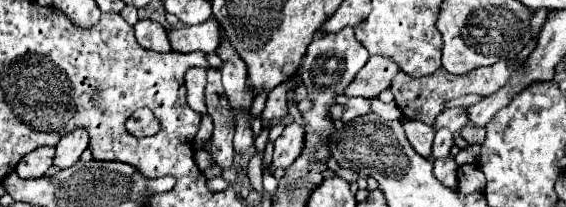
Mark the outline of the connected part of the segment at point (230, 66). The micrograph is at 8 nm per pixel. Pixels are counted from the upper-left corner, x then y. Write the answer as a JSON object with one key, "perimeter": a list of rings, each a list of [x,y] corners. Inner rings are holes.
{"perimeter":[[[224,35],[220,39],[216,55],[222,59],[222,67],[220,67],[222,87],[224,87],[224,93],[230,101],[230,105],[238,105],[238,109],[246,109],[246,113],[248,113],[252,107],[252,101],[254,101],[254,93],[246,85],[244,61],[238,57],[236,49],[230,45],[230,41]]]}

